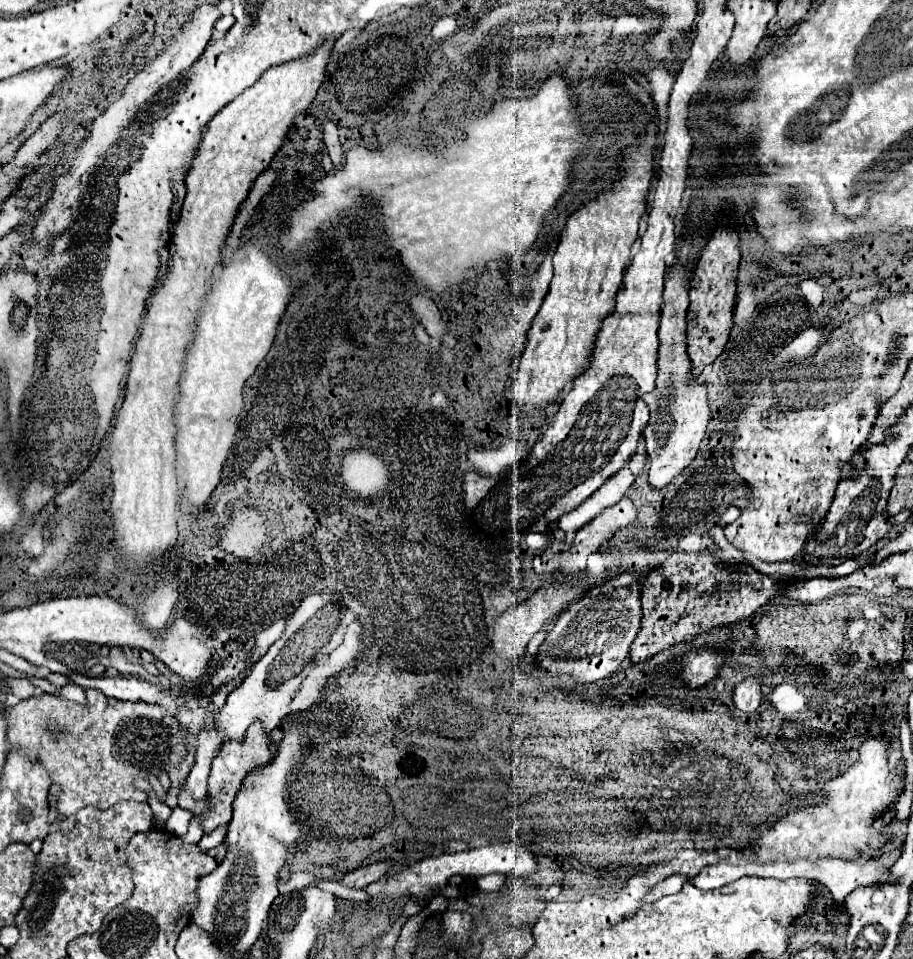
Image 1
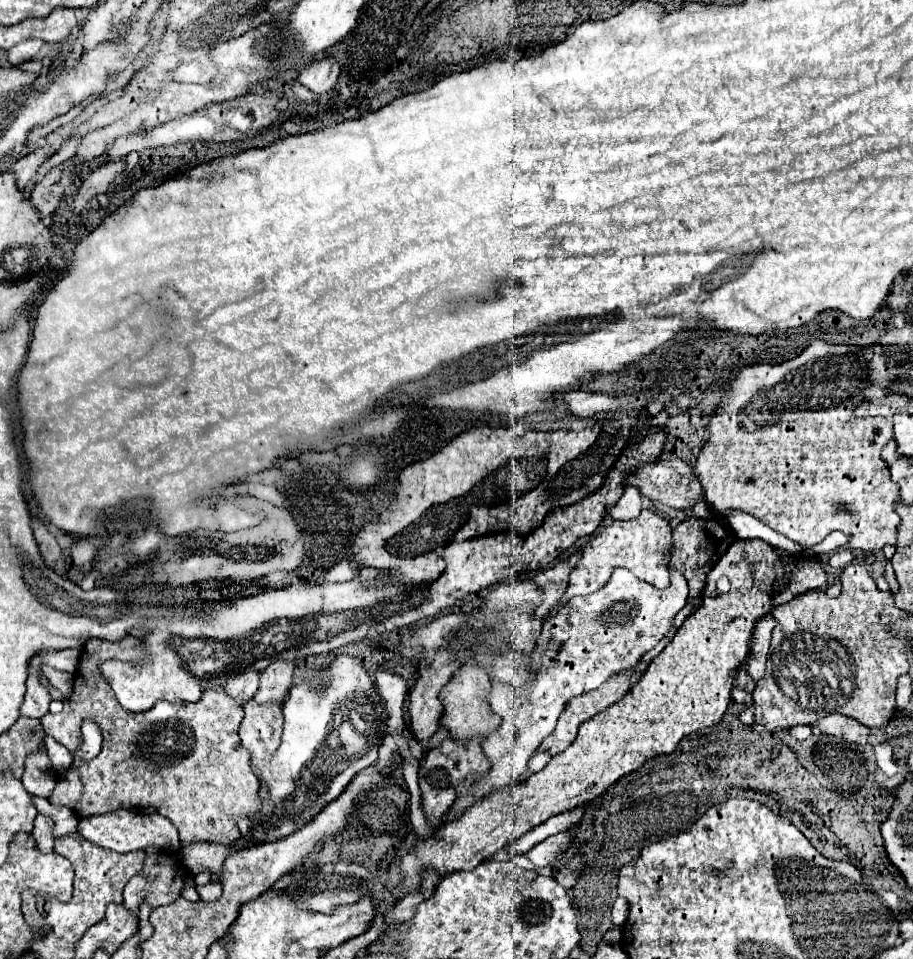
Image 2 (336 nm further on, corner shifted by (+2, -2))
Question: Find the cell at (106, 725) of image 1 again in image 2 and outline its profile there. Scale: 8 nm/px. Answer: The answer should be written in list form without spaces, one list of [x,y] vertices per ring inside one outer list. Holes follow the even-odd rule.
[[[128,636],[128,638],[124,638],[122,642],[106,642],[106,640],[88,640],[86,642],[86,646],[84,646],[84,652],[82,652],[82,656],[80,656],[80,666],[78,666],[76,672],[70,673],[74,674],[74,684],[72,684],[72,694],[70,694],[70,700],[64,700],[64,696],[62,696],[62,701],[64,704],[63,710],[58,714],[47,713],[44,717],[41,718],[41,723],[43,729],[46,734],[52,736],[56,741],[60,742],[60,744],[64,744],[72,754],[76,752],[76,748],[78,748],[78,744],[80,744],[80,724],[84,722],[84,720],[90,720],[90,722],[96,722],[98,726],[100,726],[100,730],[102,730],[102,736],[104,736],[104,746],[102,746],[102,752],[98,754],[98,760],[92,760],[92,762],[84,762],[78,770],[80,770],[80,778],[82,778],[82,784],[84,784],[84,794],[82,794],[82,800],[80,800],[80,804],[76,806],[76,812],[80,814],[80,816],[94,816],[94,814],[106,814],[106,812],[112,812],[112,810],[118,810],[118,808],[126,808],[126,810],[132,810],[132,812],[140,813],[140,814],[162,814],[162,816],[166,816],[166,818],[170,818],[170,822],[178,828],[178,834],[180,834],[180,844],[182,844],[182,848],[186,848],[188,844],[192,844],[192,842],[224,842],[224,844],[232,844],[232,842],[236,842],[238,838],[240,838],[240,832],[238,832],[238,828],[236,828],[236,824],[234,824],[234,816],[250,816],[250,814],[254,814],[254,812],[258,812],[258,808],[262,806],[262,802],[260,802],[260,798],[258,798],[258,788],[260,788],[260,784],[258,784],[258,778],[256,778],[256,774],[254,774],[254,770],[252,770],[252,764],[250,764],[250,752],[240,744],[240,738],[238,738],[238,726],[240,726],[240,722],[242,722],[242,718],[244,718],[244,712],[242,712],[242,706],[232,698],[232,696],[228,696],[226,694],[226,690],[224,690],[224,686],[212,686],[212,688],[206,688],[206,692],[202,694],[202,698],[196,702],[196,704],[168,704],[168,702],[158,702],[154,708],[150,708],[148,712],[130,712],[130,710],[126,710],[126,708],[122,708],[120,706],[120,702],[116,700],[116,696],[114,696],[114,690],[110,688],[110,684],[108,684],[108,680],[102,676],[102,672],[100,672],[100,664],[102,662],[106,662],[106,660],[122,660],[122,662],[130,662],[130,664],[138,664],[138,662],[142,662],[144,660],[144,656],[146,656],[146,644],[140,640],[140,638],[134,638],[134,636]]]

